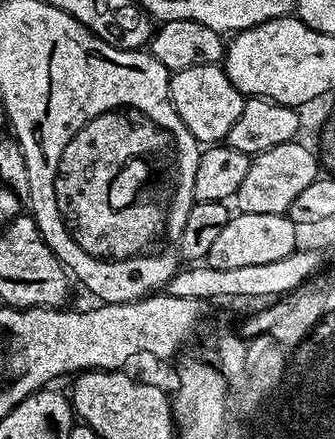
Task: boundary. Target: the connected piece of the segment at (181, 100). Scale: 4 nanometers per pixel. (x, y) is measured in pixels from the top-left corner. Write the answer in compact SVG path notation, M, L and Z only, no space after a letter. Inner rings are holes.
M220 65L196 66L174 70L169 76L169 95L175 112L179 112L179 120L187 124L187 132L195 136L202 144L221 144L225 142L227 132L239 120L239 112L243 112L246 95L231 84L224 69Z

